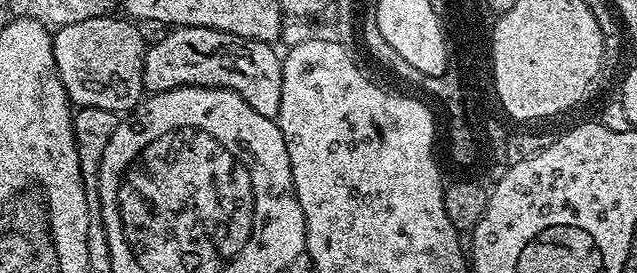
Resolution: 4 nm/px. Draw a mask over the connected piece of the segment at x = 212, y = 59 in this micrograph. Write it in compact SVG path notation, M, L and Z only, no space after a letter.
M174 27L164 33L166 35L158 43L150 42L145 52L143 81L146 92L170 91L180 87L222 87L224 91L233 91L239 97L243 97L243 101L247 101L247 105L251 105L255 113L276 120L279 103L283 101L282 56L276 55L270 44L210 27Z

